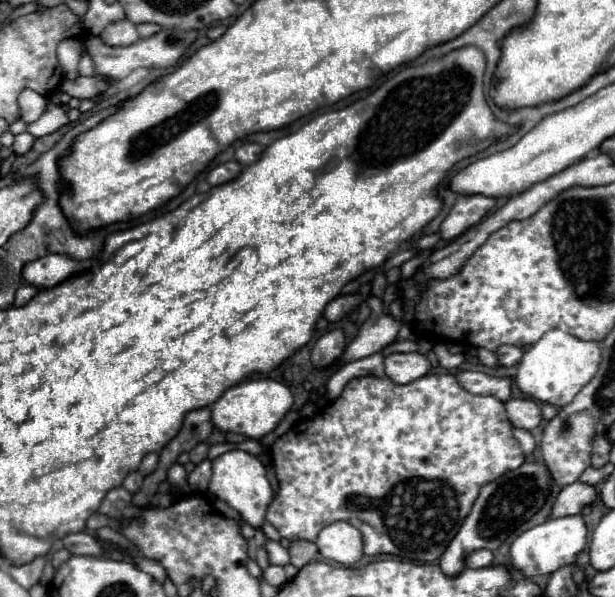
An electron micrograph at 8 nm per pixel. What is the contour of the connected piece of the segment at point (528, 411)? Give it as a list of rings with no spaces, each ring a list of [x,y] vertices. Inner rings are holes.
[[[527,398],[507,400],[505,408],[507,408],[507,418],[509,418],[509,422],[515,428],[533,430],[541,422],[541,410],[539,410],[539,406],[535,402],[531,402],[531,400],[527,400]]]

